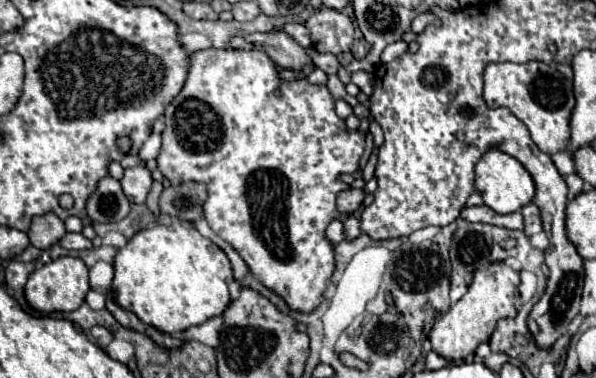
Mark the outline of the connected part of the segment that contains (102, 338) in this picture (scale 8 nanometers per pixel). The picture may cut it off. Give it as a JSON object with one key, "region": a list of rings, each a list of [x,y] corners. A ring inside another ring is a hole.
{"region":[[[94,326],[90,332],[92,332],[92,336],[96,338],[96,344],[98,344],[102,350],[106,350],[108,344],[112,342],[112,334],[110,334],[106,328],[102,328],[102,326]]]}

